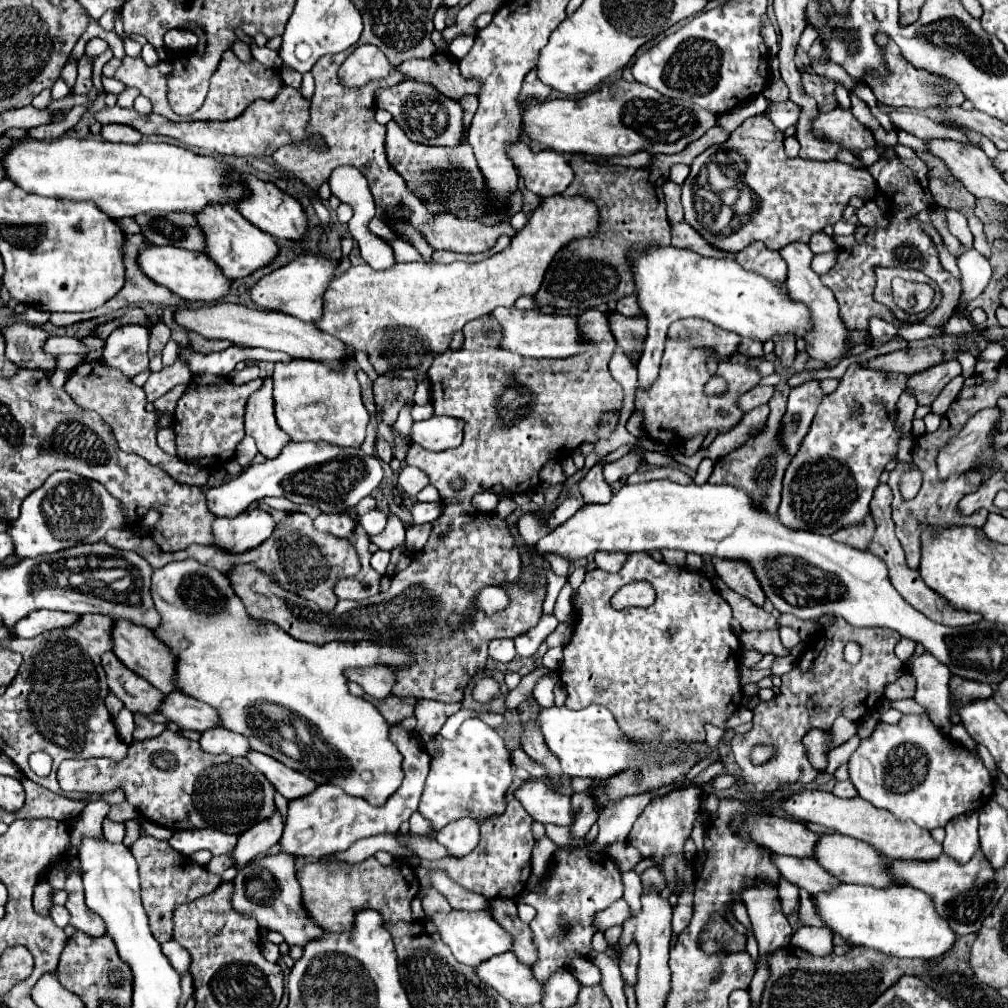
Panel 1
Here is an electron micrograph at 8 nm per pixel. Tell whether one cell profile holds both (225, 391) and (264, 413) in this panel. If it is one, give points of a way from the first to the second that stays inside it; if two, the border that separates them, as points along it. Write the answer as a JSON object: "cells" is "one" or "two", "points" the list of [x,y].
{"cells":"two","points":[[245,435],[244,416],[246,404],[248,403],[250,396],[252,394],[255,394],[263,386],[263,379]]}

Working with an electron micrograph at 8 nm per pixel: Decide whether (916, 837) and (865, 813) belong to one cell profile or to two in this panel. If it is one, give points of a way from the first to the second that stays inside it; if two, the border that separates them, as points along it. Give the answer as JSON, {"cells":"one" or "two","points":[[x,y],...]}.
{"cells":"one","points":[[894,829]]}

